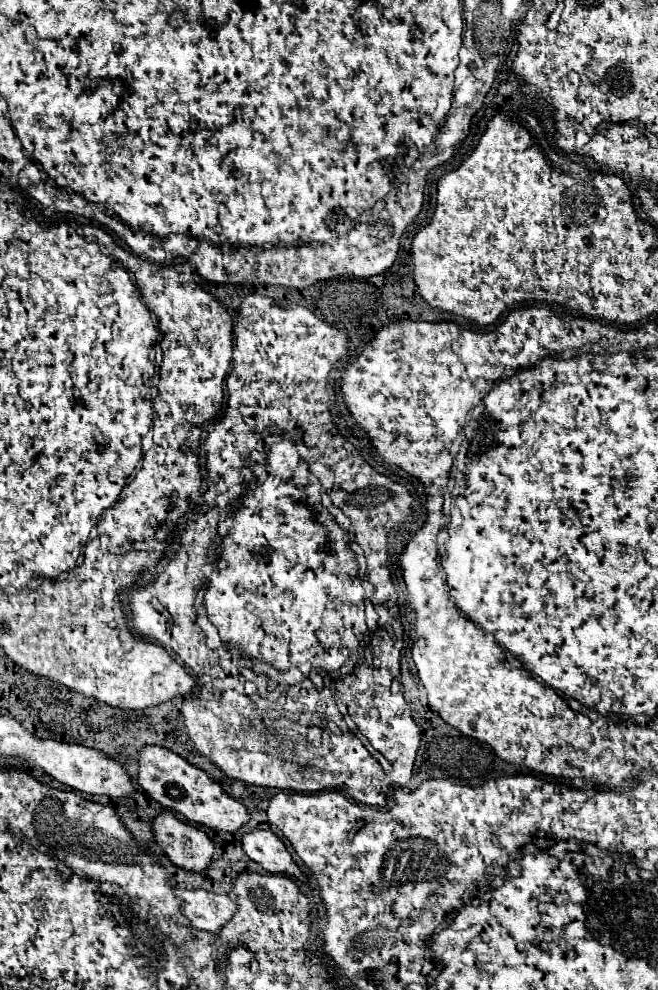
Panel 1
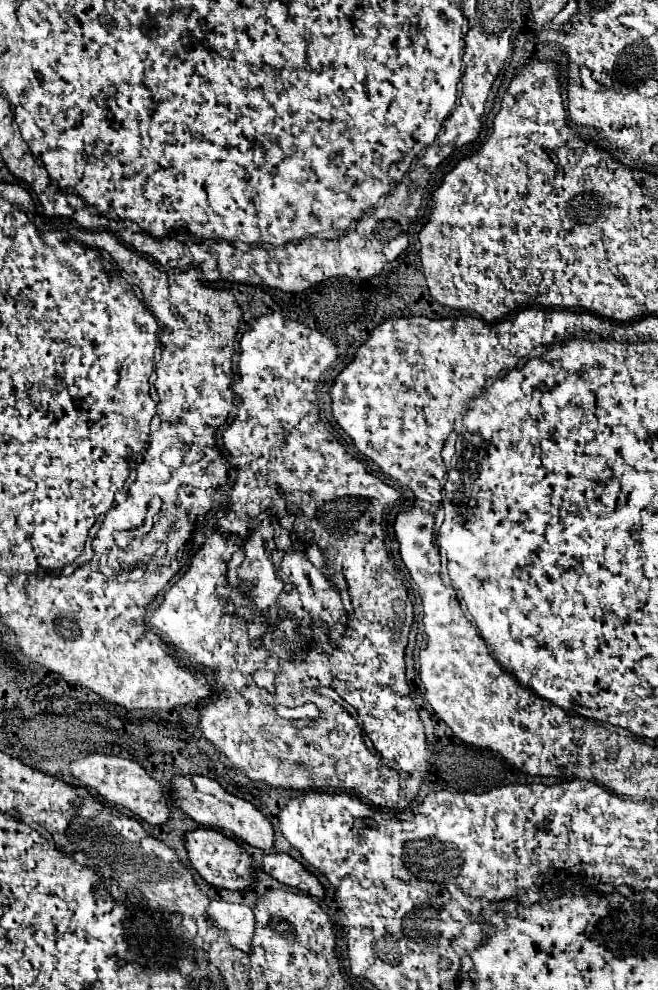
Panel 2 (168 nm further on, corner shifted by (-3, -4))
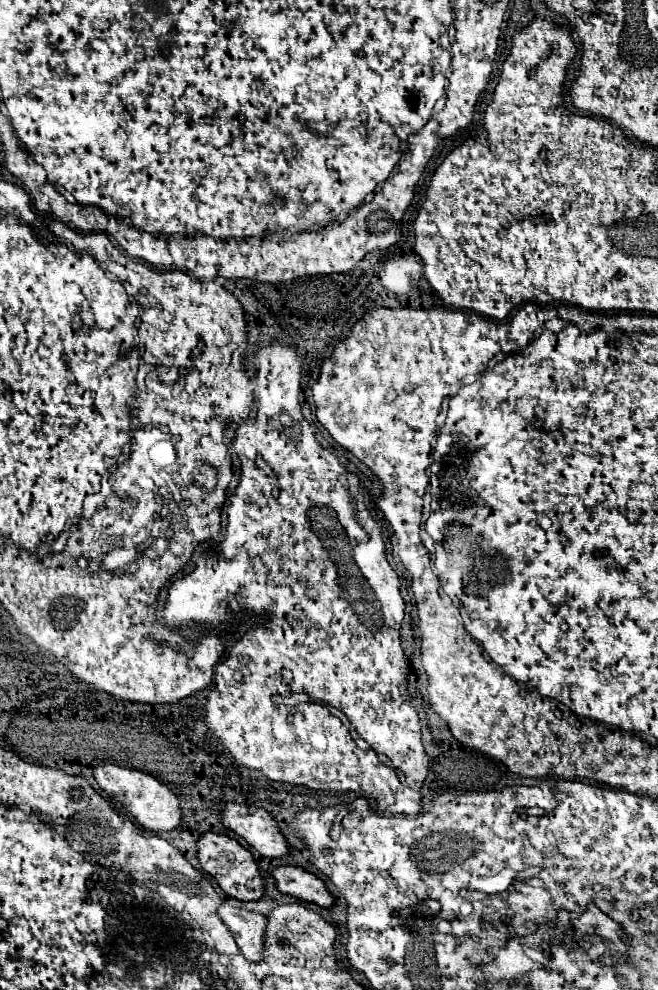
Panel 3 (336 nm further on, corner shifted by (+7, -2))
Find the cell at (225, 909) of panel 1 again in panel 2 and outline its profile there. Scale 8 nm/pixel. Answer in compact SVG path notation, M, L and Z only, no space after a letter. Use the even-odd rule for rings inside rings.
M210 901L206 915L212 925L218 927L230 941L232 947L248 953L254 933L254 913L248 905L226 903L226 901Z

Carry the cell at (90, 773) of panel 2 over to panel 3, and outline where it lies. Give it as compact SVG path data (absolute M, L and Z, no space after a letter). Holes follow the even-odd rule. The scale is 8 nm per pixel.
M106 763L106 765L94 769L94 777L96 777L98 785L110 797L118 797L124 803L124 807L130 811L130 815L134 817L134 821L140 827L144 827L148 831L154 831L154 833L172 831L174 827L180 827L182 811L180 811L178 797L166 785L162 785L158 779L154 779L152 775L148 775L144 771L126 769L126 767L118 767L118 765Z

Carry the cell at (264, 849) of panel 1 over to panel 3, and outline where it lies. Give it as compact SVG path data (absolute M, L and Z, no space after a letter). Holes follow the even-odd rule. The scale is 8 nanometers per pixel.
M292 865L274 867L272 875L276 879L278 889L286 895L292 895L306 903L316 903L318 907L324 907L324 909L330 909L334 905L334 897L326 889L324 881L304 871L302 867L292 867Z

